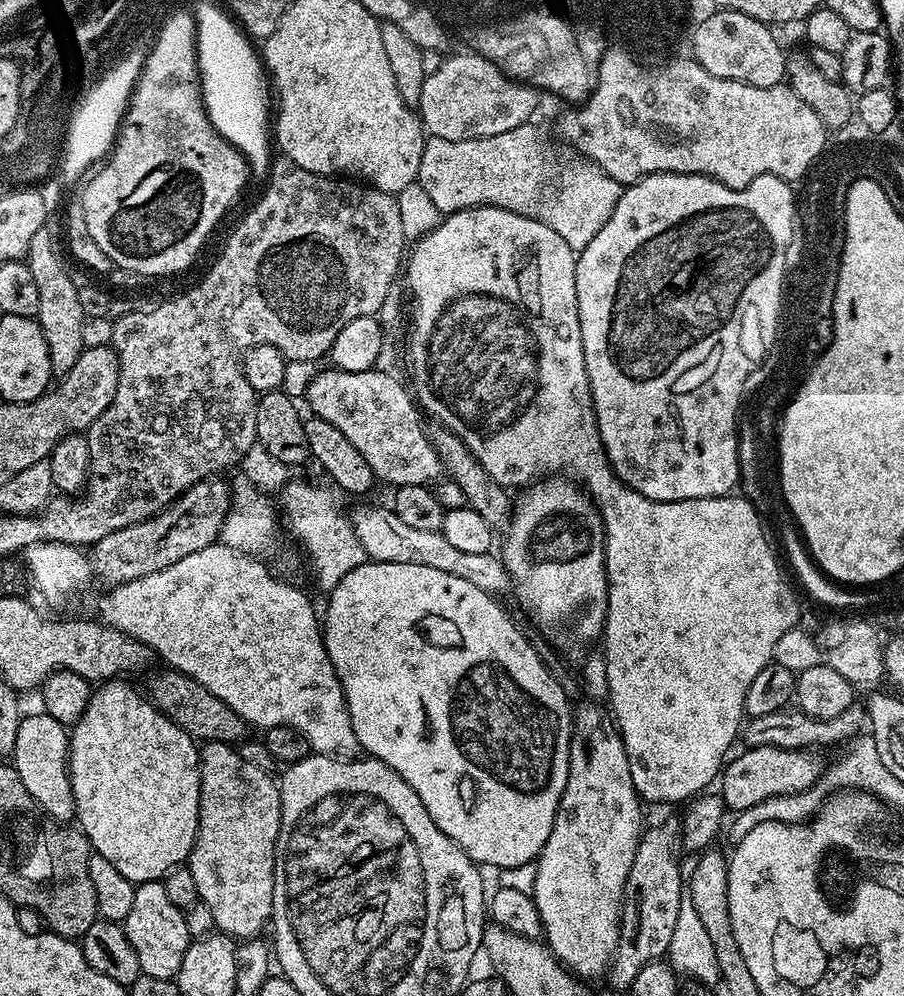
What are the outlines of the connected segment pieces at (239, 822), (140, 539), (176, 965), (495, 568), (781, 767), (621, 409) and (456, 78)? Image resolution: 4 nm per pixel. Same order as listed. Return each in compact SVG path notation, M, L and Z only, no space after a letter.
M207 741L200 748L200 817L198 818L198 830L196 831L196 841L192 847L192 852L188 855L186 866L194 878L196 895L199 903L208 907L208 912L212 915L212 920L217 924L219 931L225 936L232 937L237 942L247 941L261 935L260 931L265 931L266 925L272 919L272 903L274 902L274 870L278 866L278 849L276 839L280 829L280 785L275 779L271 780L268 772L258 770L250 766L241 758L239 751L231 744L222 742Z
M224 478L203 480L186 489L157 516L106 534L106 538L90 548L90 563L95 579L105 580L108 586L134 582L138 578L158 574L158 570L166 570L166 566L174 566L174 562L189 554L206 550L206 546L220 540L220 531L226 522L228 511L232 509L233 499L233 489L228 489Z
M151 880L136 885L134 902L130 906L130 914L126 914L122 921L122 927L126 938L130 938L130 946L134 946L134 954L138 954L138 966L143 975L175 980L190 943L188 920L184 916L187 916L185 909L170 902L161 881Z
M364 504L361 508L351 509L350 519L354 526L354 534L358 534L358 542L362 542L362 550L369 561L406 562L410 566L431 566L434 570L442 570L445 574L454 574L454 578L466 578L478 586L478 590L490 592L497 598L513 591L512 579L502 563L499 555L469 554L450 546L441 532L434 530L417 530L407 522L402 522L391 507L375 508L372 504Z
M758 746L757 748L745 747L741 756L733 755L725 763L722 775L719 777L718 794L724 799L725 809L739 814L751 808L764 806L768 798L775 796L795 796L799 792L804 792L812 788L819 782L822 773L826 768L826 760L819 756L819 751L807 748L779 748L778 746Z
M663 172L653 176L644 176L634 184L629 184L621 191L618 206L614 208L614 214L610 214L610 222L594 234L590 246L586 246L576 258L576 297L578 298L578 322L582 330L582 350L586 358L586 374L592 391L592 405L596 411L596 421L600 431L600 441L604 444L604 452L615 470L616 476L623 484L628 484L638 494L642 494L651 500L662 502L674 502L675 500L693 500L694 498L714 498L715 496L729 495L739 485L739 442L738 417L740 412L740 399L744 396L744 387L752 376L752 371L766 360L761 349L760 338L760 308L764 308L764 300L776 300L776 292L780 292L780 264L784 264L784 245L788 244L789 233L792 225L796 223L797 197L792 196L793 185L787 180L777 176L759 176L754 178L745 188L728 188L722 182L711 180L709 176L691 176L690 174L678 174L677 172Z
M467 55L452 56L425 75L418 105L425 133L447 140L477 140L483 136L506 134L506 130L529 123L540 104L537 89L516 83L486 58Z

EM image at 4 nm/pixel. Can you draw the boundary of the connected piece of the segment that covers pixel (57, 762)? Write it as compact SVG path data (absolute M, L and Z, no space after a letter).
M40 710L37 716L25 715L21 719L10 755L11 767L16 769L18 778L22 778L22 786L30 790L30 798L34 798L48 819L57 822L71 821L76 815L72 783L68 777L69 739L69 729Z

